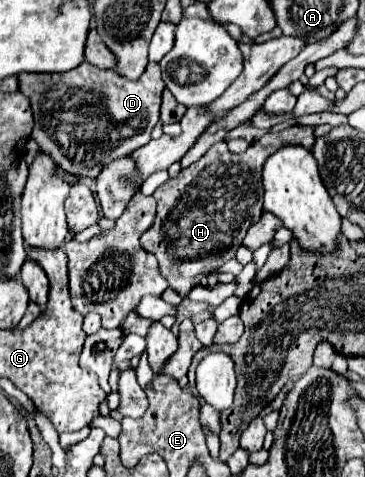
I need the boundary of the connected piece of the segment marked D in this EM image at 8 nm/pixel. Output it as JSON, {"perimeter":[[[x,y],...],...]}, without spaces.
{"perimeter":[[[82,62],[76,70],[64,74],[18,74],[18,88],[30,98],[34,114],[32,138],[38,142],[40,150],[66,172],[96,178],[96,174],[100,174],[112,158],[130,154],[150,142],[150,132],[160,120],[164,80],[160,76],[160,66],[154,62],[148,62],[146,72],[138,80],[128,80],[116,70],[100,70],[88,62]]]}

